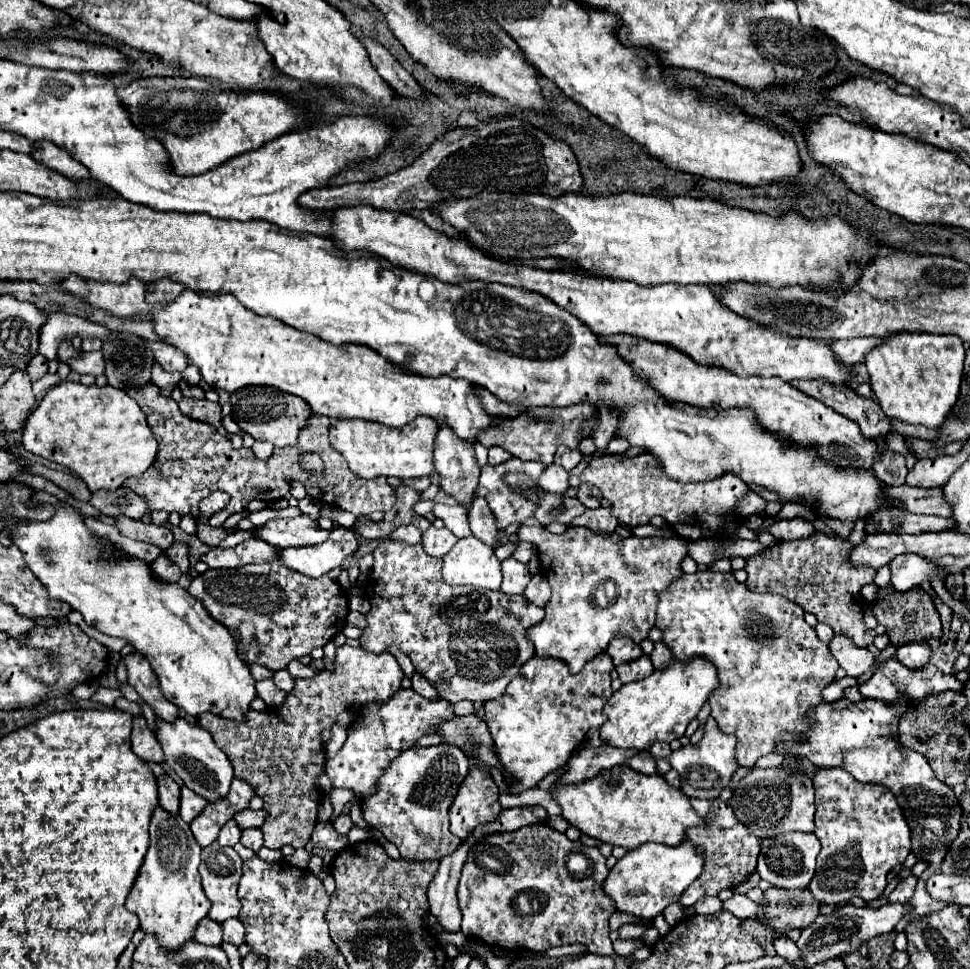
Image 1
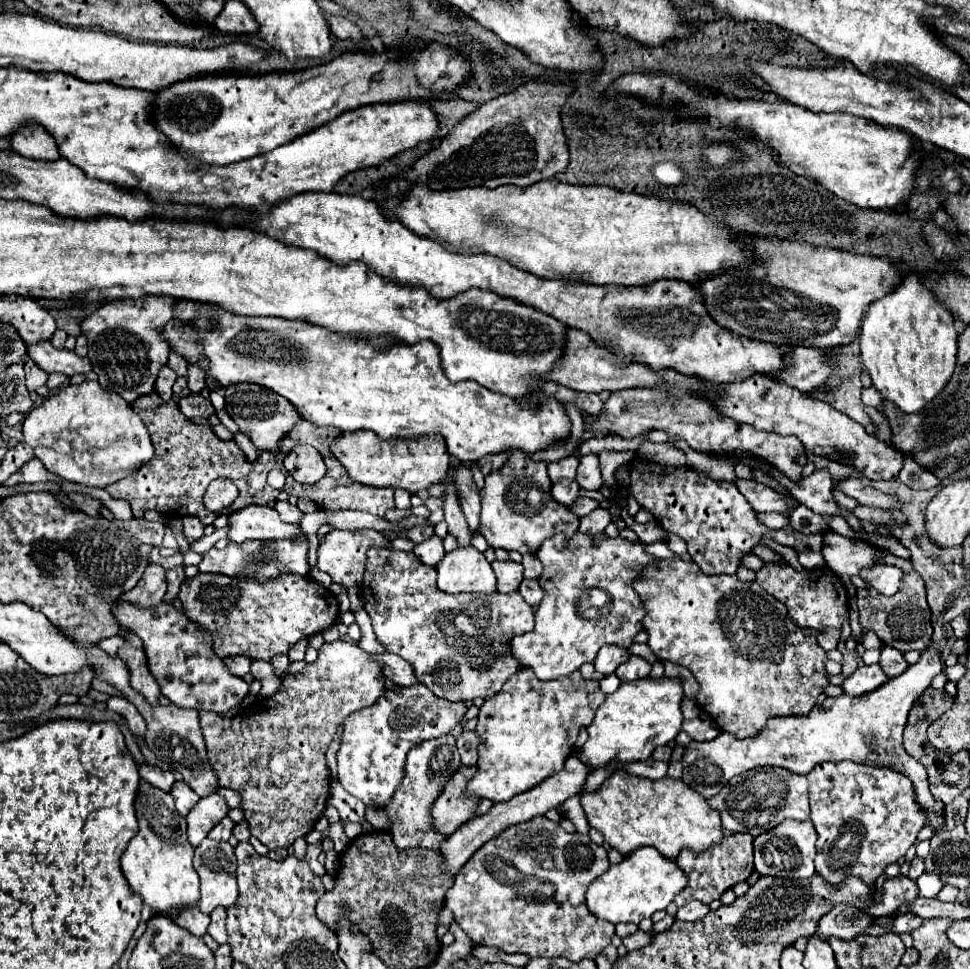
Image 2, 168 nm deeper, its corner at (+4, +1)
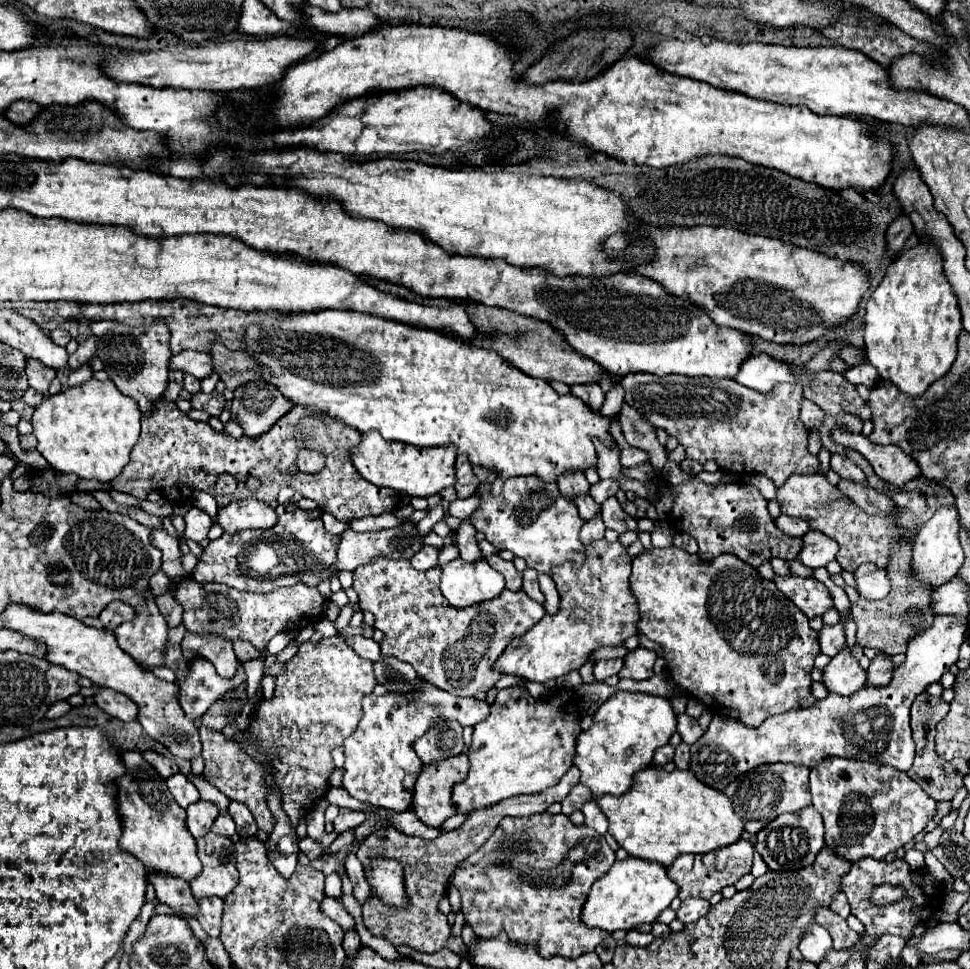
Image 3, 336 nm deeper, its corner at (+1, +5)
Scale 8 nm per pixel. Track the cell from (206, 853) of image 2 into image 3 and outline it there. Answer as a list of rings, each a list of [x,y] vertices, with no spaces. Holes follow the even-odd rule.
[[[208,833],[202,839],[196,839],[196,845],[204,869],[200,877],[190,883],[192,895],[196,899],[206,899],[214,895],[224,899],[238,885],[234,843],[228,837]]]

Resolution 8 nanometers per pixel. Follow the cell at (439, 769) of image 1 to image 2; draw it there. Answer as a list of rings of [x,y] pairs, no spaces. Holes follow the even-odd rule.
[[[451,733],[443,735],[439,739],[429,739],[427,743],[419,743],[407,753],[403,783],[399,785],[391,805],[385,807],[393,821],[391,835],[399,849],[409,849],[409,847],[439,849],[441,847],[441,841],[445,841],[445,837],[433,831],[433,827],[431,827],[433,819],[431,819],[429,809],[459,765],[461,765],[461,761],[459,761],[459,753],[455,747],[455,737]]]

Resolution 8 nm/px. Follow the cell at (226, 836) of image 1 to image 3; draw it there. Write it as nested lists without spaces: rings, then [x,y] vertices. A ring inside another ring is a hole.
[[[220,811],[218,819],[216,819],[214,825],[212,825],[212,831],[218,833],[218,835],[224,835],[224,837],[232,837],[232,835],[236,833],[236,829],[234,829],[234,819],[230,817],[228,811]]]

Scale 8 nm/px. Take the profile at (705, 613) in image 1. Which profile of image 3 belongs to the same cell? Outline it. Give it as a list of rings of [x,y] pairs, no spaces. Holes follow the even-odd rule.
[[[674,545],[666,547],[666,549],[644,551],[638,557],[634,557],[634,561],[632,561],[630,589],[634,591],[634,595],[638,599],[638,607],[640,607],[640,621],[638,621],[640,633],[644,633],[650,641],[656,641],[662,647],[664,659],[666,659],[666,667],[670,671],[672,679],[682,689],[686,689],[692,697],[702,701],[714,715],[722,715],[722,717],[730,717],[730,719],[734,717],[742,725],[756,729],[770,715],[786,713],[786,711],[792,711],[792,709],[800,709],[800,701],[810,695],[810,685],[812,685],[810,673],[814,669],[814,659],[820,653],[818,633],[810,629],[808,617],[786,595],[782,595],[782,591],[776,589],[774,581],[762,579],[754,567],[742,563],[734,555],[720,555],[716,559],[712,559],[712,561],[702,561],[702,559],[698,559],[698,555],[690,555],[684,549],[678,549]]]

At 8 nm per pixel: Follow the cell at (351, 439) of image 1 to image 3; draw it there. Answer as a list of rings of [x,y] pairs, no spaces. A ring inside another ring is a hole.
[[[376,431],[362,435],[362,441],[350,449],[352,465],[358,473],[378,487],[390,487],[410,497],[430,497],[456,483],[454,447],[410,447],[408,443],[384,441]]]

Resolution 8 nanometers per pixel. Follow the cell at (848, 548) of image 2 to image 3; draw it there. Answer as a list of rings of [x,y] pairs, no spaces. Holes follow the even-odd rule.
[[[808,531],[804,535],[804,549],[798,557],[806,567],[826,567],[828,561],[836,559],[840,547],[834,539],[824,535],[822,531]]]

